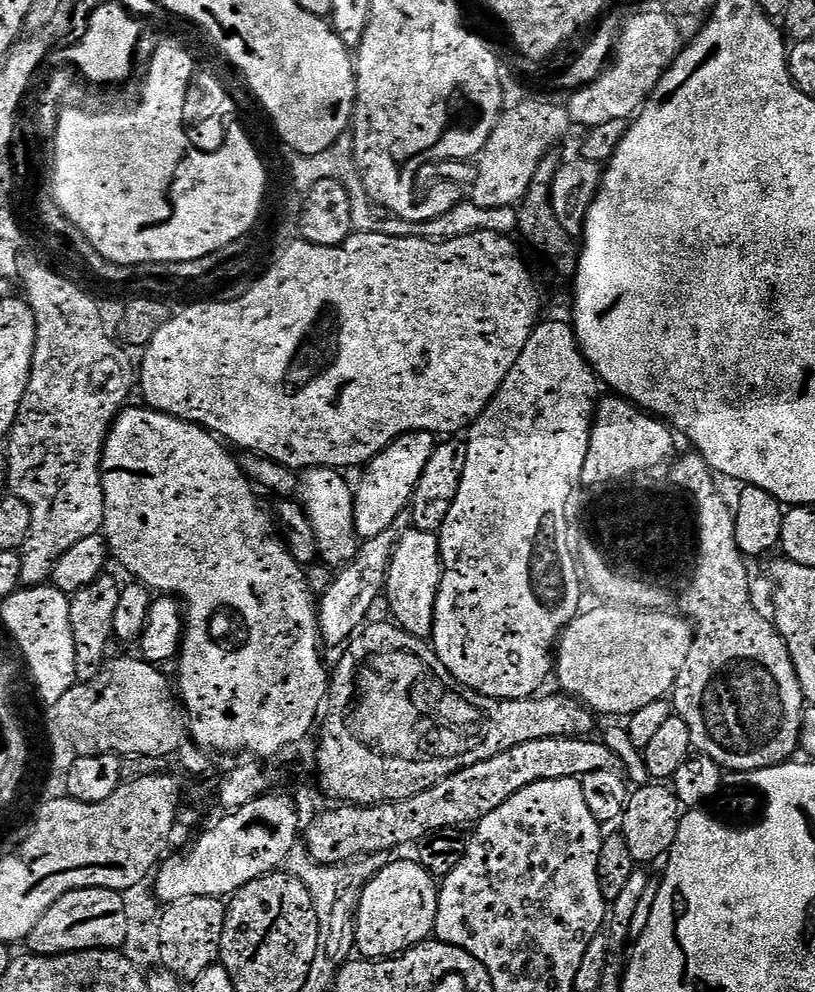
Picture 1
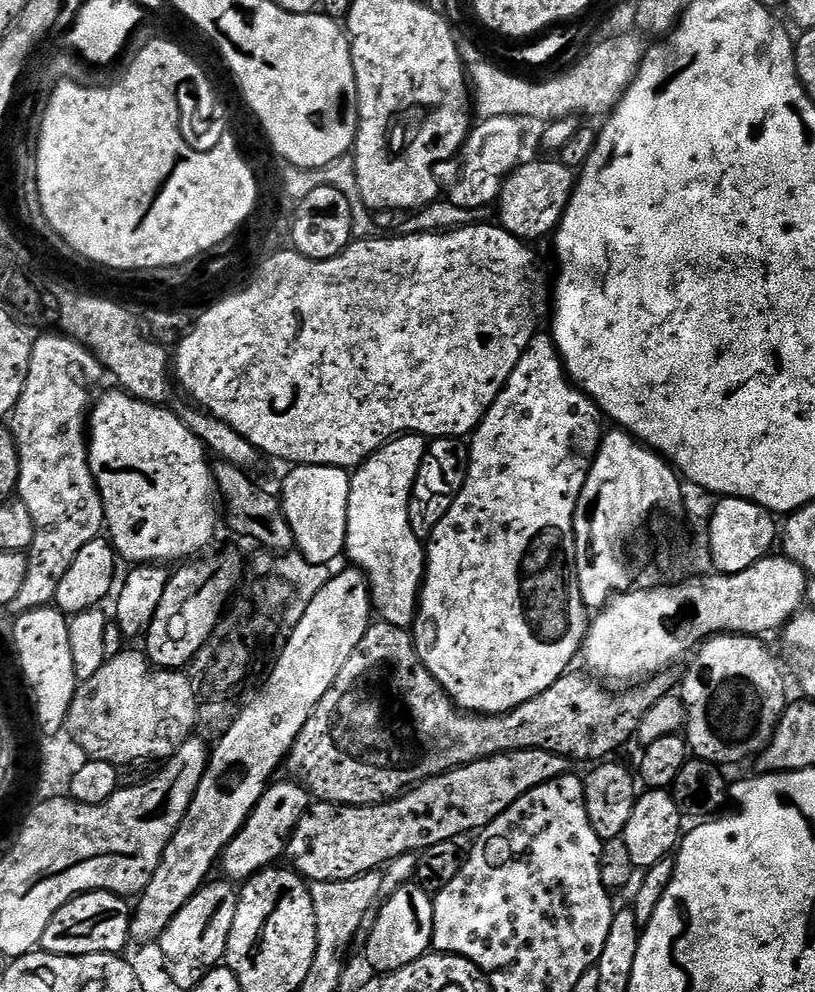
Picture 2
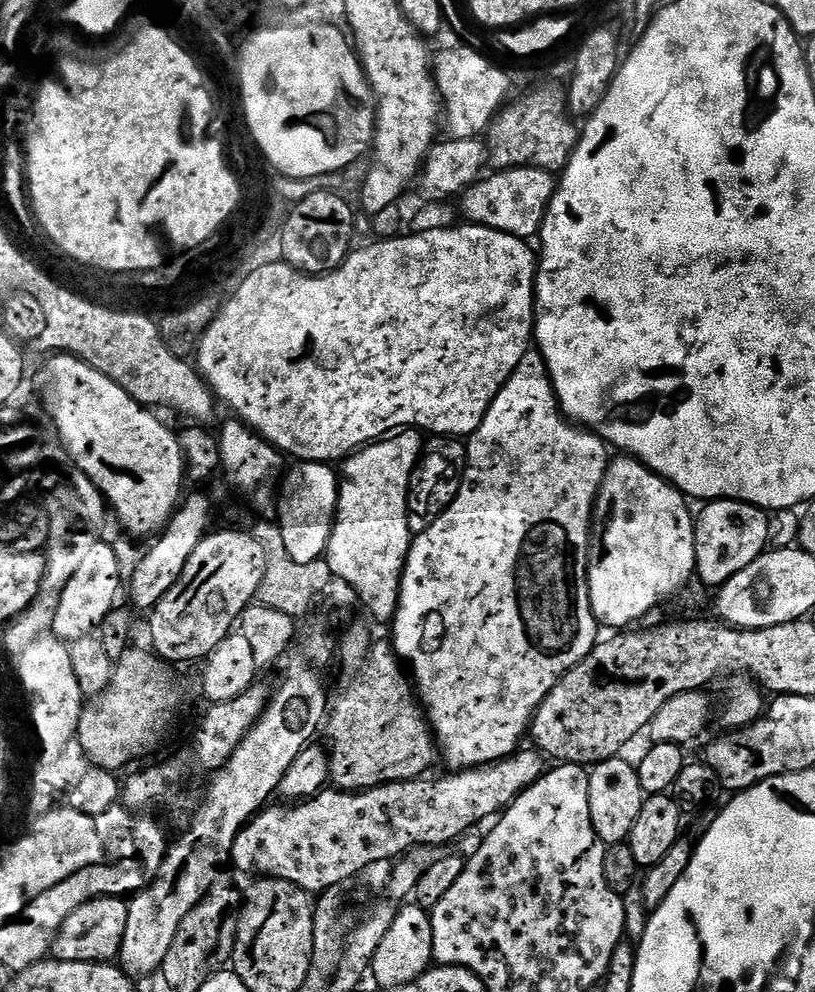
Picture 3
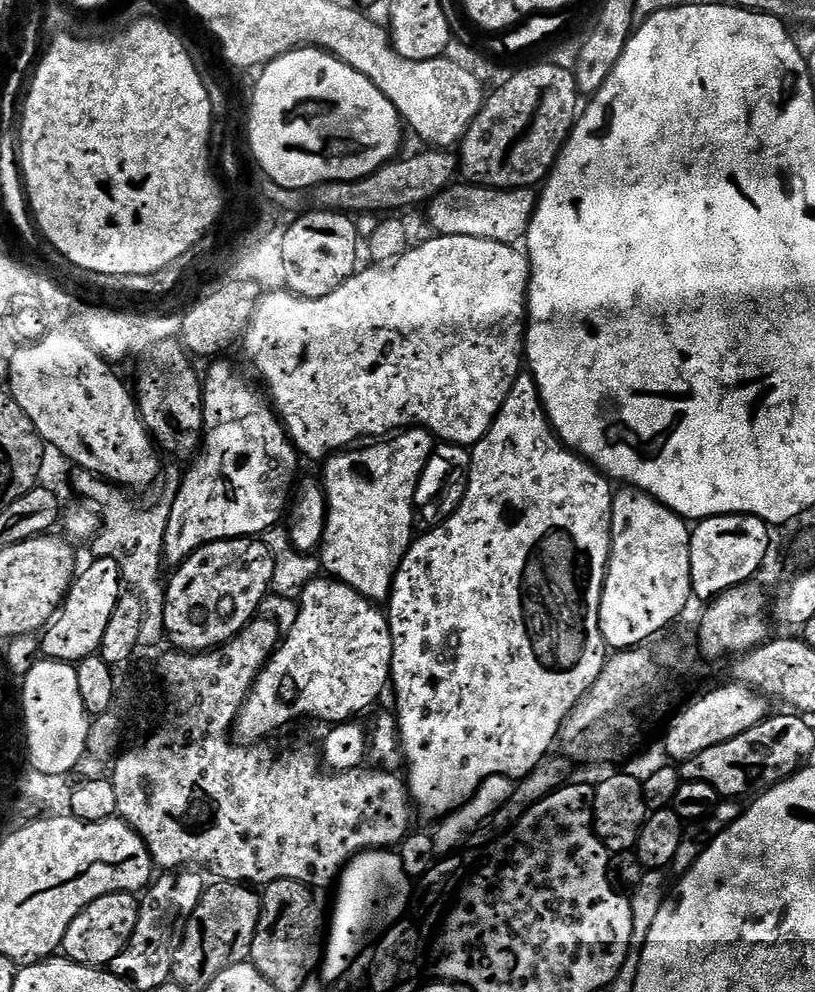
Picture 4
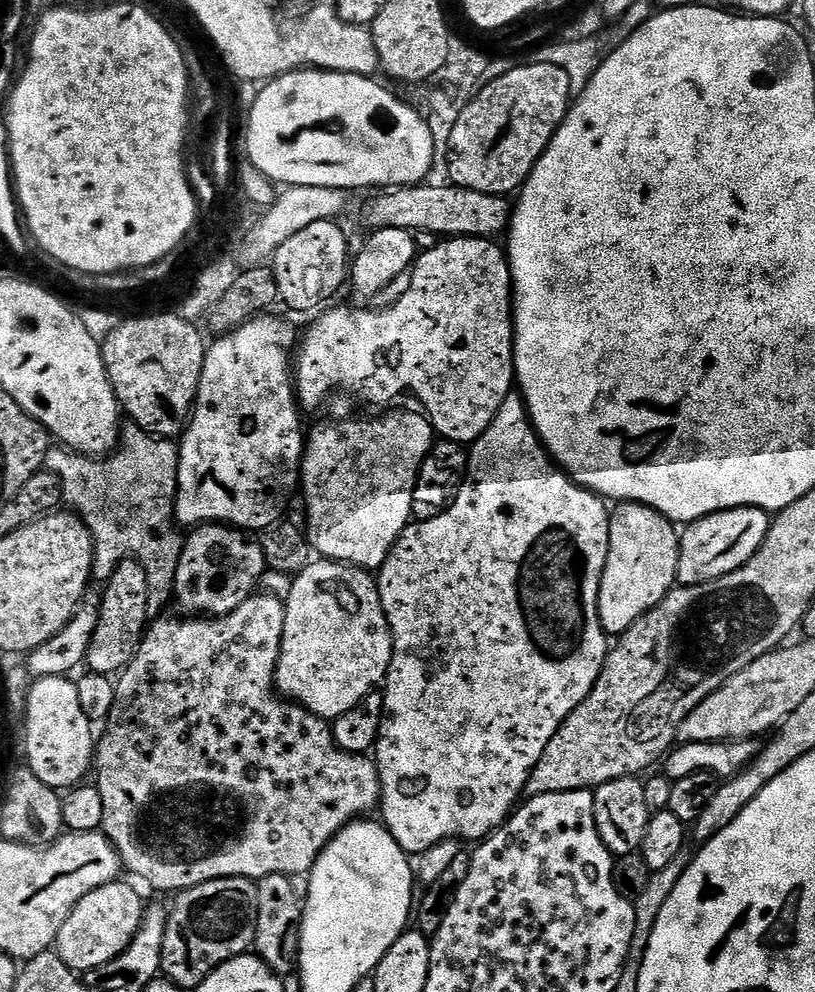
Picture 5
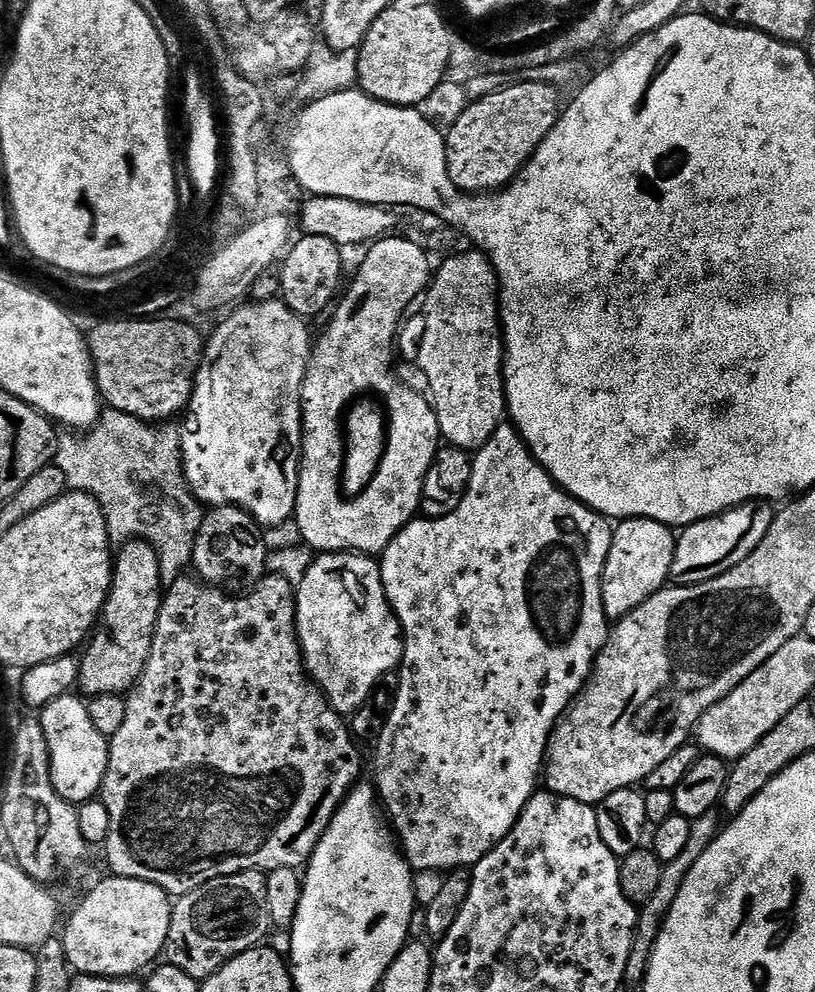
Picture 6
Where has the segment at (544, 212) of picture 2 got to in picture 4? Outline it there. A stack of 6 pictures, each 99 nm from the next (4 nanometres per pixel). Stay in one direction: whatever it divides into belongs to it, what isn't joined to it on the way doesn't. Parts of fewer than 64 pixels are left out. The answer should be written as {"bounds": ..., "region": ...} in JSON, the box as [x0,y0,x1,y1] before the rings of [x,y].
{"bounds":[426,182,538,245],"region":[[[471,182],[458,183],[442,189],[428,200],[426,209],[433,233],[442,236],[490,238],[494,242],[510,245],[515,245],[527,237],[538,199],[537,193],[531,187],[490,188]]]}

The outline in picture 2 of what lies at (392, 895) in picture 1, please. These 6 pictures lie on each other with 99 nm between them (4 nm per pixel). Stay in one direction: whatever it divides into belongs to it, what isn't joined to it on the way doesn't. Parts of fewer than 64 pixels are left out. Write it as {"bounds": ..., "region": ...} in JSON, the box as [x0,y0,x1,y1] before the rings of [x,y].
{"bounds":[366,882,434,973],"region":[[[411,882],[379,905],[376,922],[366,936],[368,964],[373,968],[373,973],[397,972],[402,970],[402,966],[410,966],[410,962],[428,955],[434,934],[433,899],[433,893],[427,887]]]}

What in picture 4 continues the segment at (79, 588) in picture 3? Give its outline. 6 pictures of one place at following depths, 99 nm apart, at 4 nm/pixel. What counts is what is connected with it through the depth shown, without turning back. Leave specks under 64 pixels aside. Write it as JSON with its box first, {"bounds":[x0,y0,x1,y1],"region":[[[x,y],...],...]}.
{"bounds":[39,556,122,664],"region":[[[96,556],[88,565],[81,567],[72,578],[72,585],[64,595],[60,608],[52,615],[39,633],[39,655],[50,660],[76,664],[87,656],[100,651],[102,634],[114,612],[114,606],[122,595],[122,577],[118,562],[109,556]]]}

